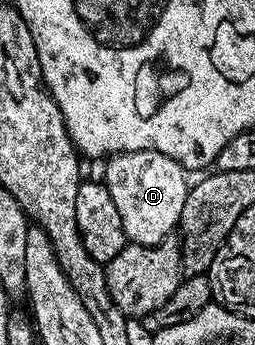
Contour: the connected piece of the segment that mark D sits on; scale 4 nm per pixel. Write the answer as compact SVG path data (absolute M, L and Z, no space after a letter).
M140 149L134 153L118 153L108 158L104 165L105 176L103 176L103 182L107 191L110 192L116 210L119 211L123 231L132 244L158 245L180 226L183 203L187 199L191 185L190 182L185 182L186 170L182 169L179 163L175 163L175 159L171 159L159 151Z

